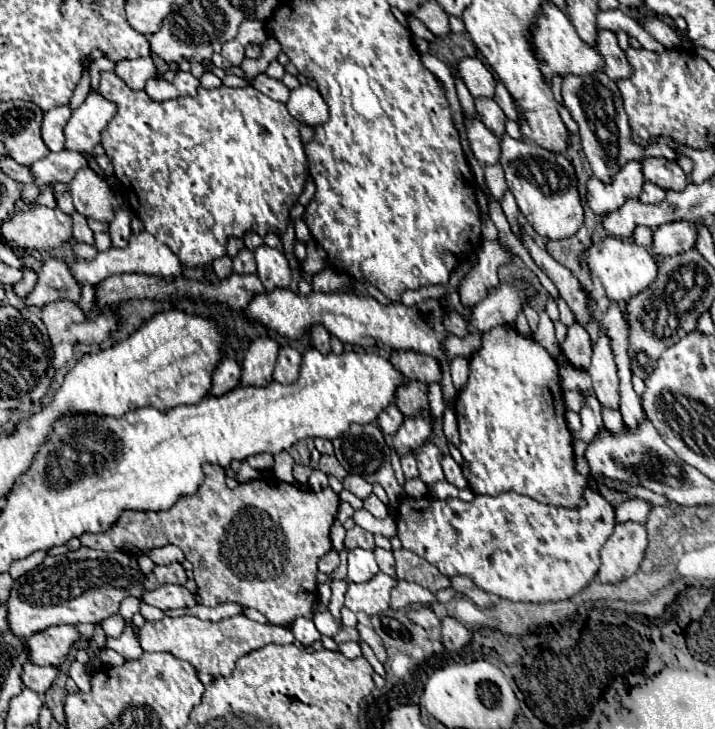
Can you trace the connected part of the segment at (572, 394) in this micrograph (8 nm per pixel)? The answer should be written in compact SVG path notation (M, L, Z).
M568 391L568 393L564 393L564 405L566 405L566 409L578 413L580 407L582 407L582 395L580 395L578 391Z

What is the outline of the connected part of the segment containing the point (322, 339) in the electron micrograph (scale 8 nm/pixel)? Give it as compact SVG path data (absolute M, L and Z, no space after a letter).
M320 323L312 325L312 341L314 341L314 347L320 353L328 353L330 351L330 333Z

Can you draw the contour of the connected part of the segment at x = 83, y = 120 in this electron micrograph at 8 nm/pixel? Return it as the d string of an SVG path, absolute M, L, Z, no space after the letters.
M98 93L88 95L86 101L74 111L68 105L64 107L68 121L67 132L70 149L84 153L84 157L88 157L88 165L99 175L102 175L102 170L90 155L92 155L92 149L100 143L100 131L108 125L114 111L116 111L116 105L106 101Z

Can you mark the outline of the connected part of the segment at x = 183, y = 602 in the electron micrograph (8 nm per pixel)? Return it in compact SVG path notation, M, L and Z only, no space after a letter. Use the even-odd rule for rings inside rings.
M162 585L154 591L144 591L142 601L158 609L178 609L194 605L194 595L182 585Z

